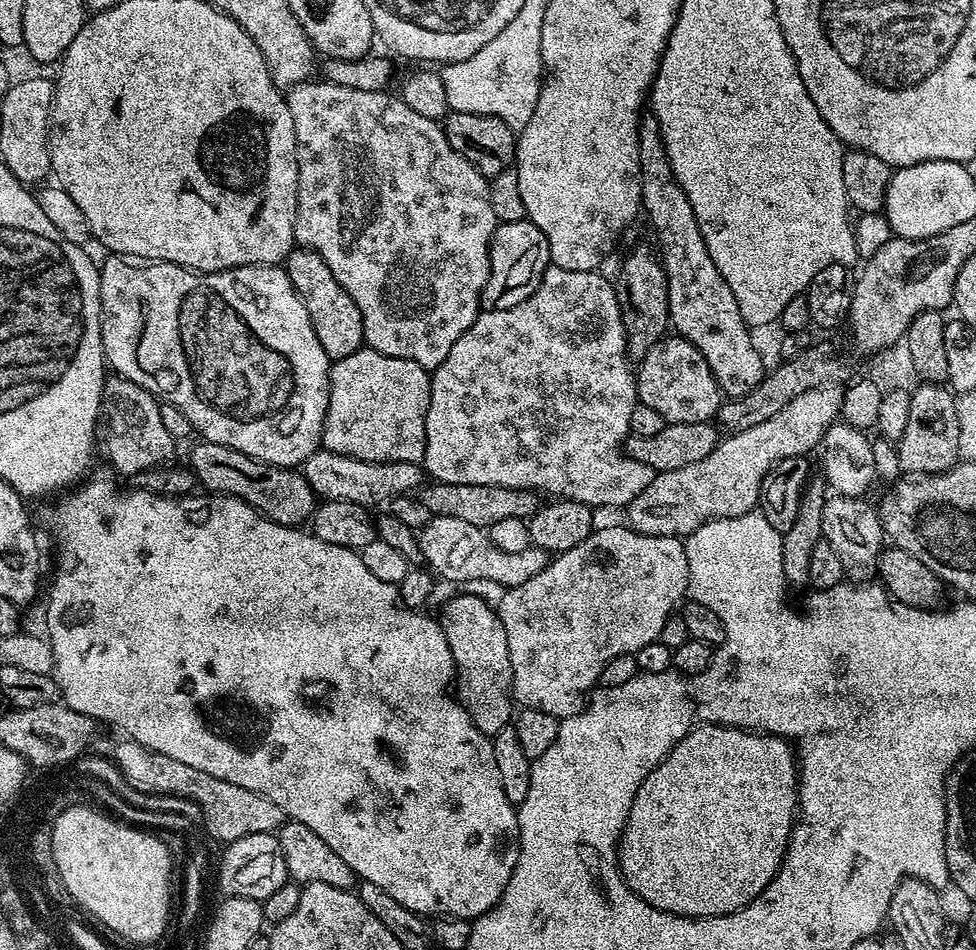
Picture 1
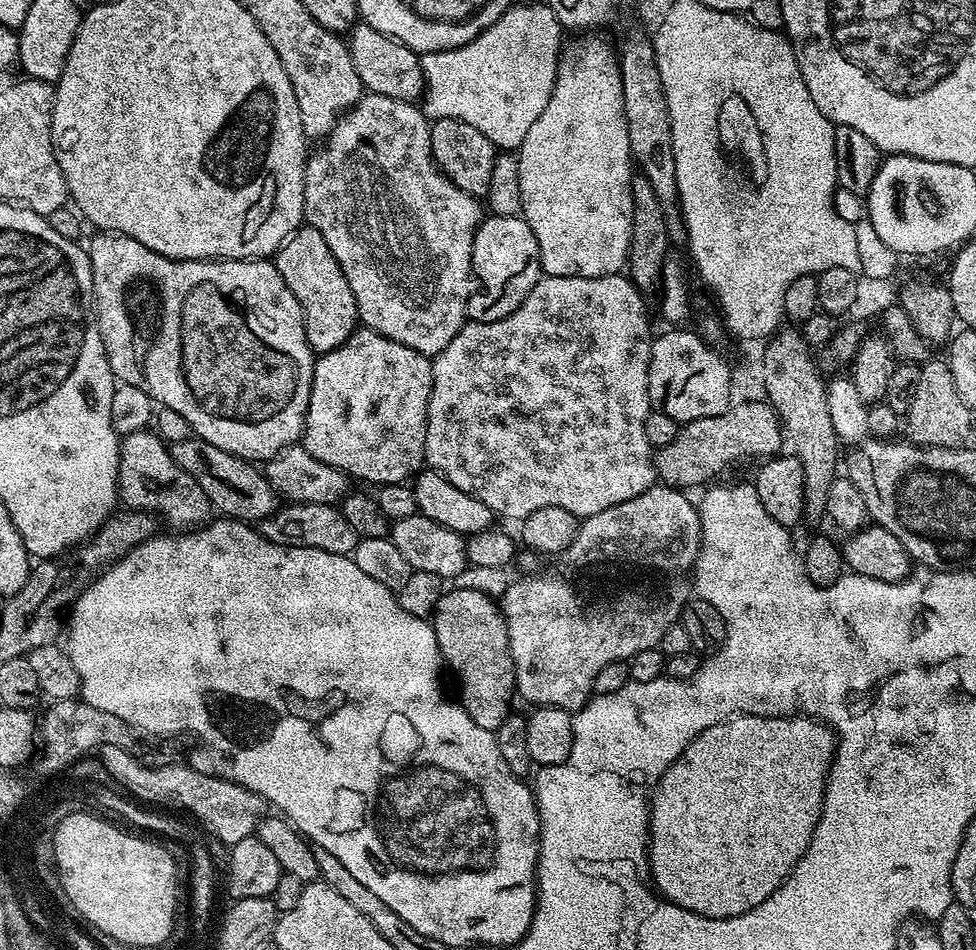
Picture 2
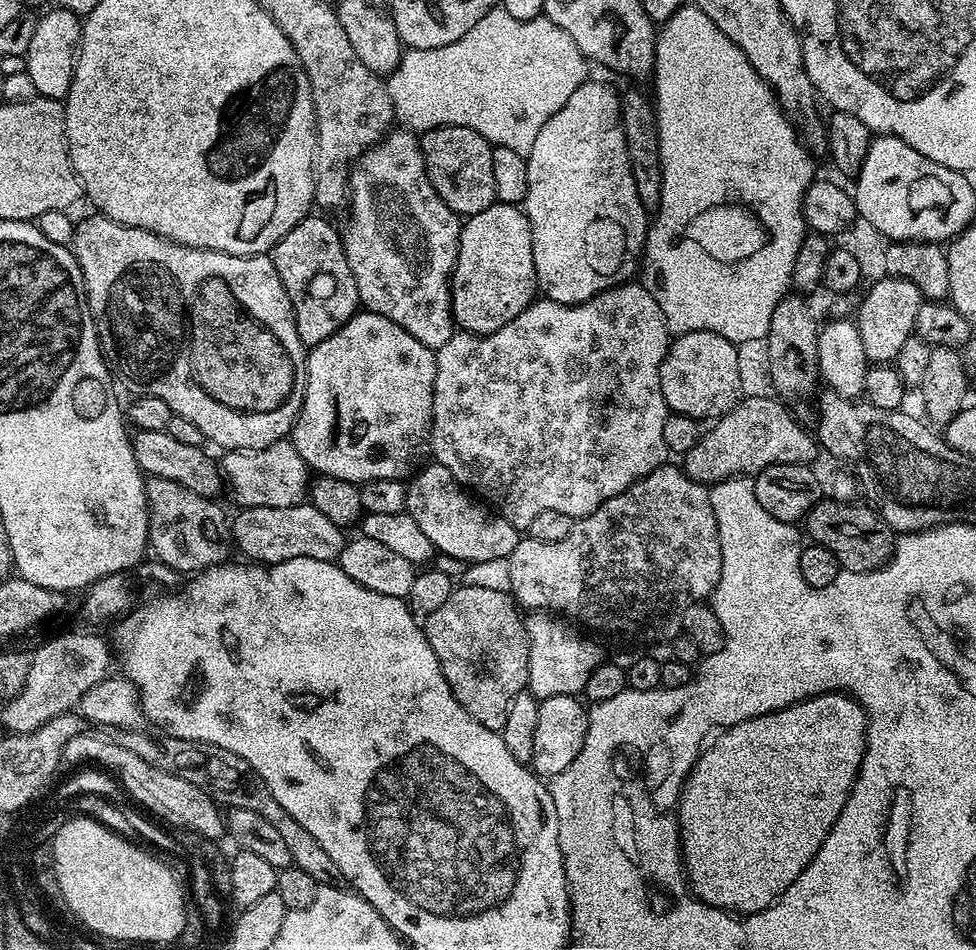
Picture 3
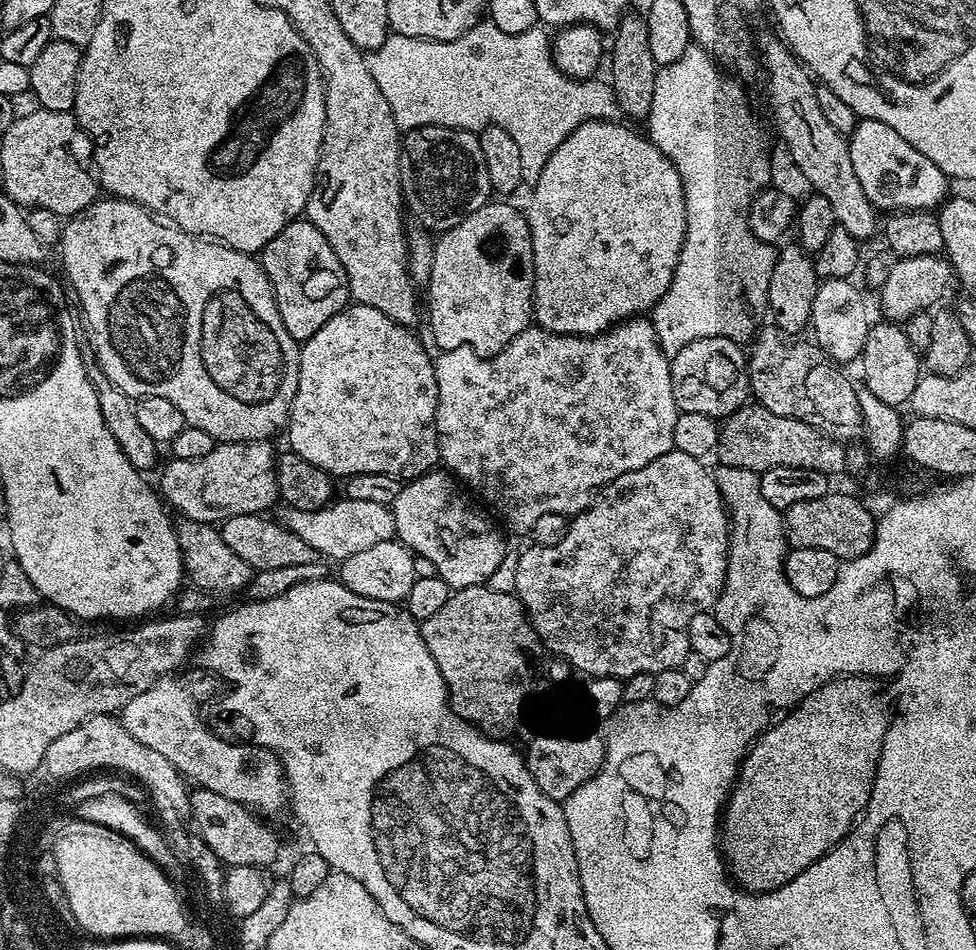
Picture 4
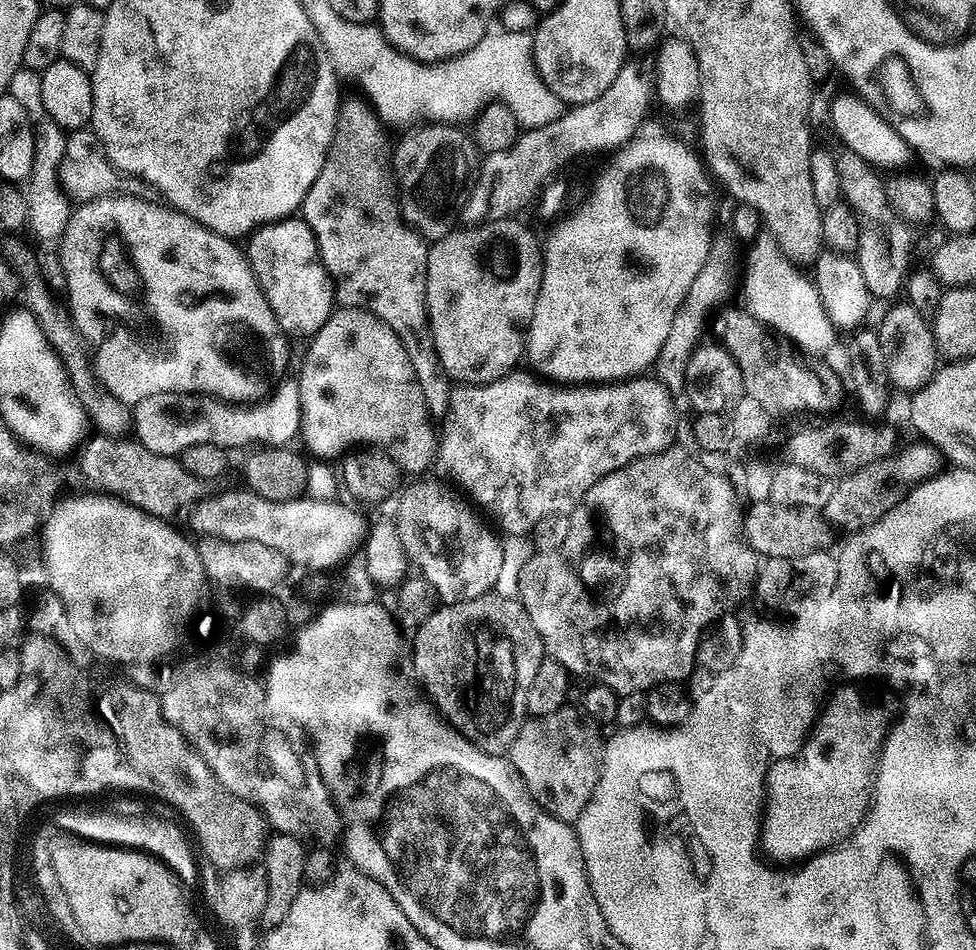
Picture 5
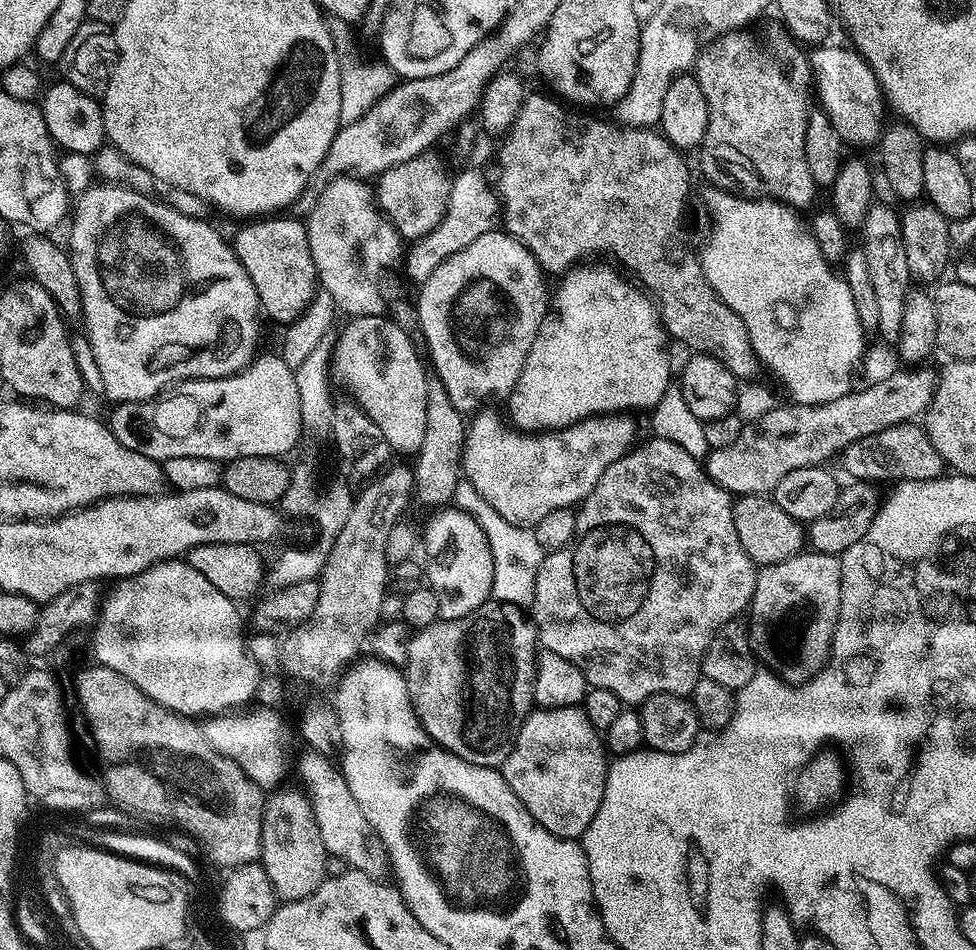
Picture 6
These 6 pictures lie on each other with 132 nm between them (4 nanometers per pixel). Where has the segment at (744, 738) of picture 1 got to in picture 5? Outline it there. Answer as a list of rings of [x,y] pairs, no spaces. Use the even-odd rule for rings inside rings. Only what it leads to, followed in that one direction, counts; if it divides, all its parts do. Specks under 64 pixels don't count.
[[[852,682],[845,685],[845,688],[838,689],[829,700],[827,697],[823,701],[811,732],[799,745],[798,751],[793,755],[777,758],[768,765],[758,844],[763,855],[765,852],[769,861],[777,860],[772,861],[777,865],[796,866],[819,852],[827,852],[829,848],[843,844],[860,827],[872,806],[884,739],[888,737],[894,716],[882,705],[876,704],[874,697],[867,696],[862,689],[856,688],[860,686]]]

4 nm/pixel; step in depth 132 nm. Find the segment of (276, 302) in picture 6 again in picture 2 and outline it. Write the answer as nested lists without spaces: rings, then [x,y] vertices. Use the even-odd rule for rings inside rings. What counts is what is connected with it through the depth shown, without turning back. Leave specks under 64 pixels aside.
[[[301,226],[274,253],[274,263],[286,286],[290,286],[290,294],[294,294],[294,298],[298,298],[298,306],[302,306],[306,342],[313,353],[329,352],[348,341],[358,327],[360,315],[350,282],[346,282],[346,274],[342,274],[338,258],[330,254],[326,238],[322,238],[318,230]]]

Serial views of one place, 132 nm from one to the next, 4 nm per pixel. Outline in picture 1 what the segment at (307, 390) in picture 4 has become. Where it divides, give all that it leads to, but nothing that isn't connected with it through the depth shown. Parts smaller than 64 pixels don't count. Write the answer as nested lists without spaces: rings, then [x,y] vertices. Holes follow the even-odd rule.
[[[370,347],[335,361],[328,373],[328,409],[322,444],[329,452],[370,462],[420,464],[426,450],[426,414],[432,377],[429,369]]]

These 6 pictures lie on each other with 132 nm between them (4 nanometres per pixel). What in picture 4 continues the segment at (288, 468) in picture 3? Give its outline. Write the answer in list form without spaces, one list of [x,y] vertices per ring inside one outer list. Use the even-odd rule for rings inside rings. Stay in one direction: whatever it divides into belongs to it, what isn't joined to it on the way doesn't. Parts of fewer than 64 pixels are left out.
[[[243,440],[242,442],[217,443],[210,454],[193,460],[169,459],[164,469],[161,467],[160,484],[158,492],[165,505],[173,513],[181,512],[179,515],[186,520],[197,520],[203,524],[215,525],[234,518],[238,514],[264,514],[269,510],[272,503],[277,503],[280,491],[276,481],[276,462],[278,459],[277,449],[271,448],[268,440]]]

